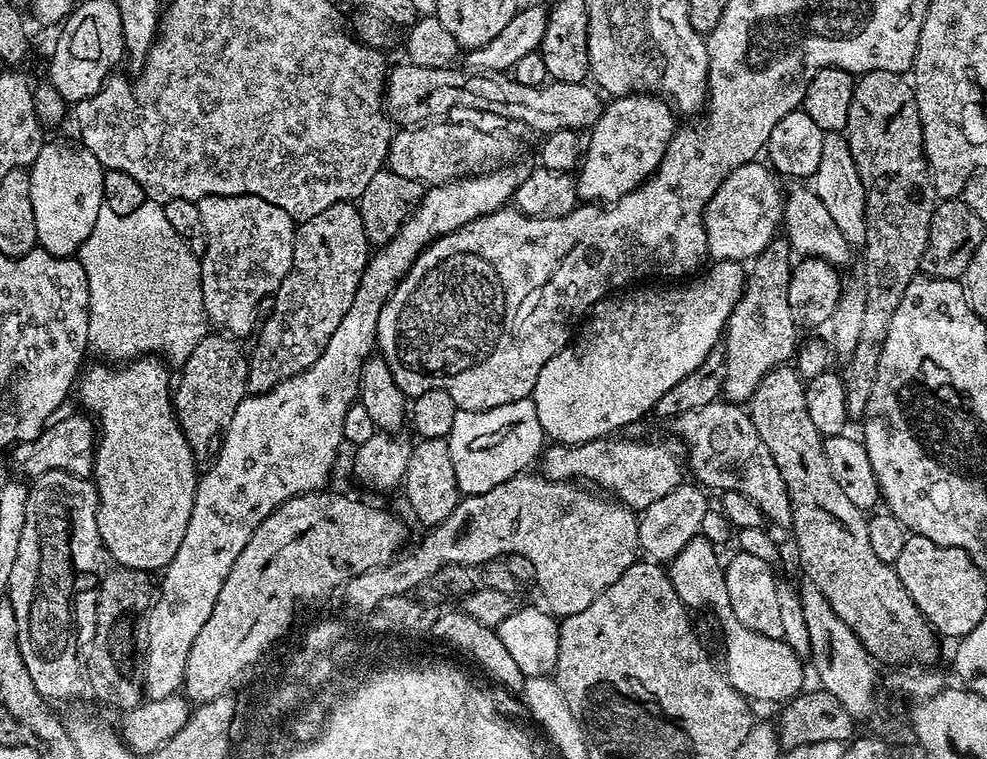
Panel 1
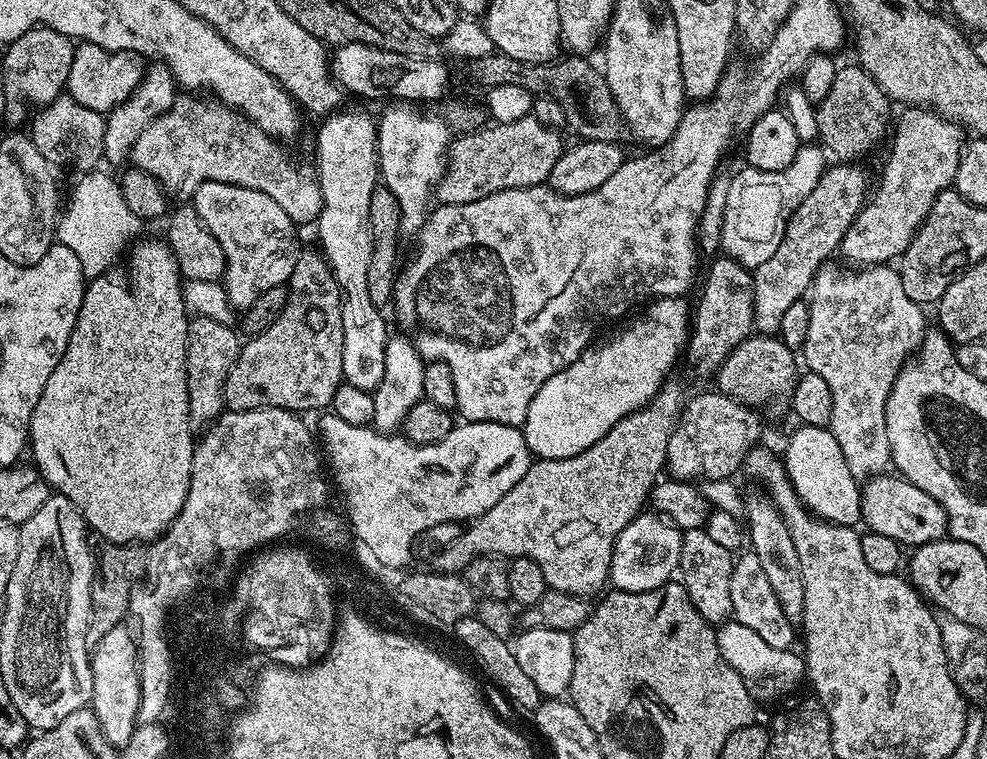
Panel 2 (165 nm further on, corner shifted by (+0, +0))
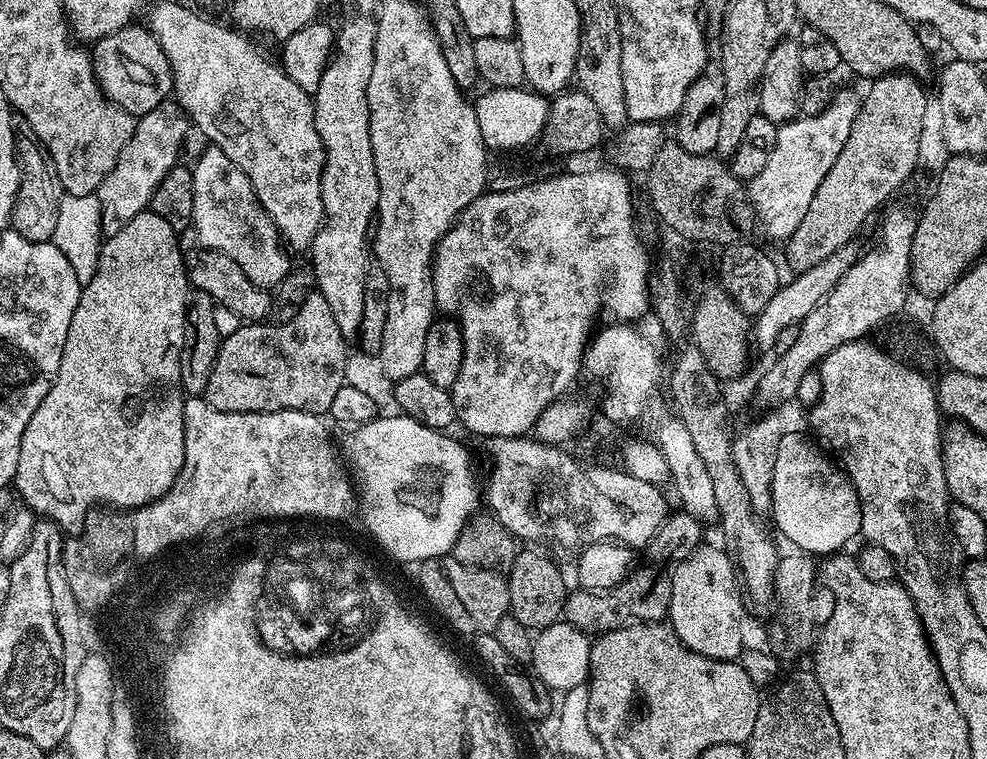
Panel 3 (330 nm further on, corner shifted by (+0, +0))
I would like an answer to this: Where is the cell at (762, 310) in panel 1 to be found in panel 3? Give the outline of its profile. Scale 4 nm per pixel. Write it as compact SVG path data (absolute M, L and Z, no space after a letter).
M889 72L887 76L878 76L871 81L872 89L863 93L856 121L852 124L850 138L846 146L842 146L842 154L830 166L826 178L822 178L822 186L814 194L814 202L810 202L810 210L806 210L806 218L798 230L786 242L788 248L788 264L793 273L799 274L818 266L830 254L839 248L845 248L857 238L856 231L867 222L868 216L876 212L879 204L887 205L892 195L908 180L908 175L916 168L920 160L920 131L924 128L924 111L929 111L930 100L924 97L924 90L915 75L902 72Z

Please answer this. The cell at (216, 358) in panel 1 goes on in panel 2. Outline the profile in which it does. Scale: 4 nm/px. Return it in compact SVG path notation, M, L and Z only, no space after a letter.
M193 315L188 321L188 349L186 350L186 386L193 421L211 422L225 411L224 387L226 374L238 358L242 340L236 337L232 324L223 324L214 318Z

